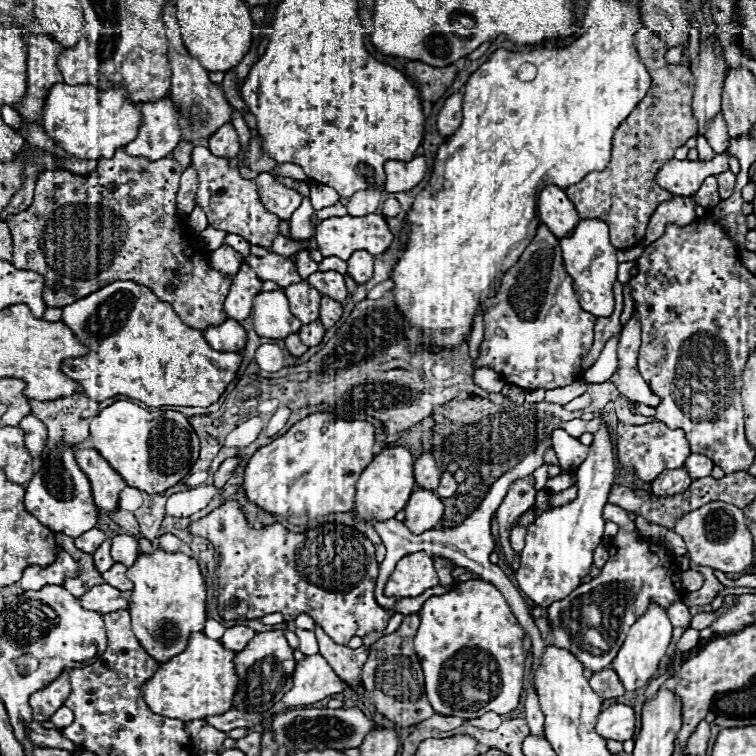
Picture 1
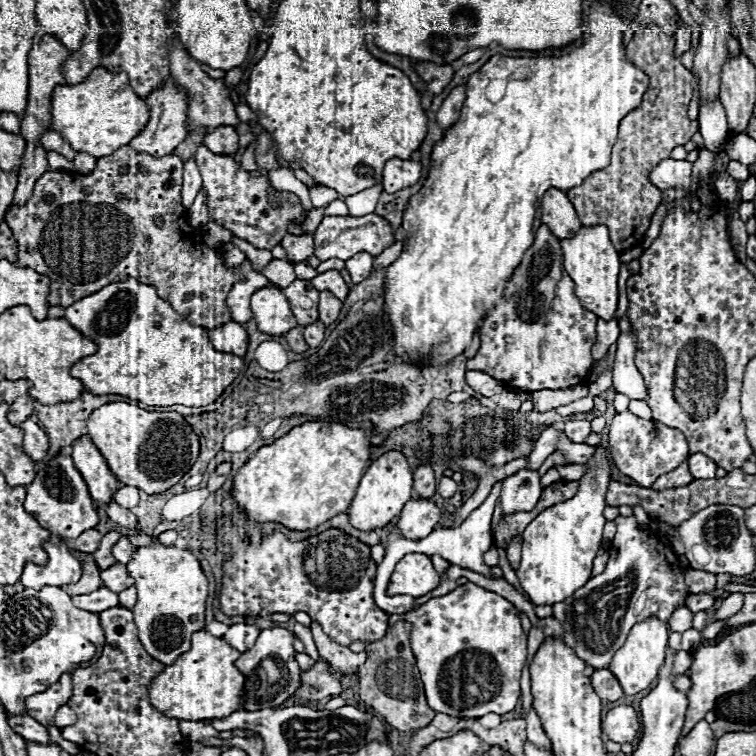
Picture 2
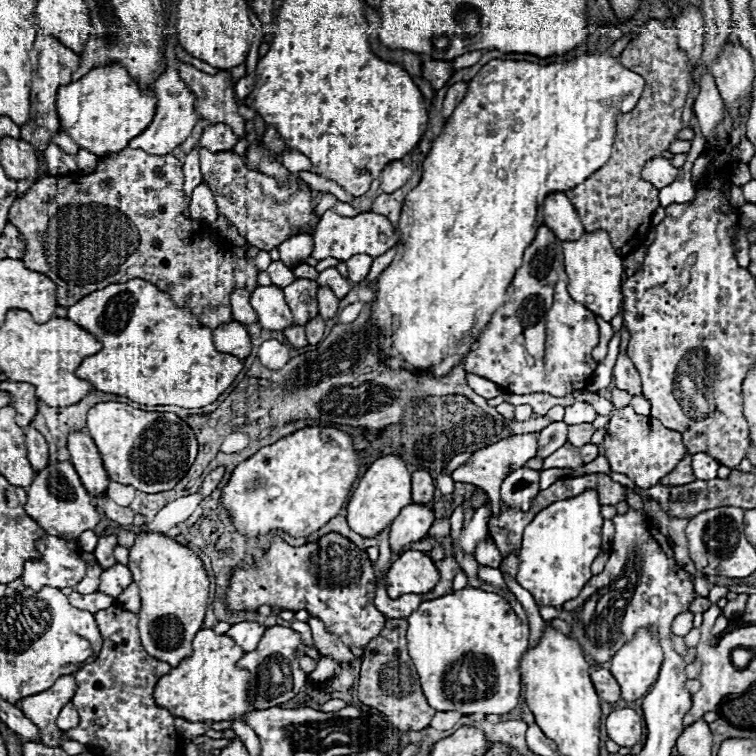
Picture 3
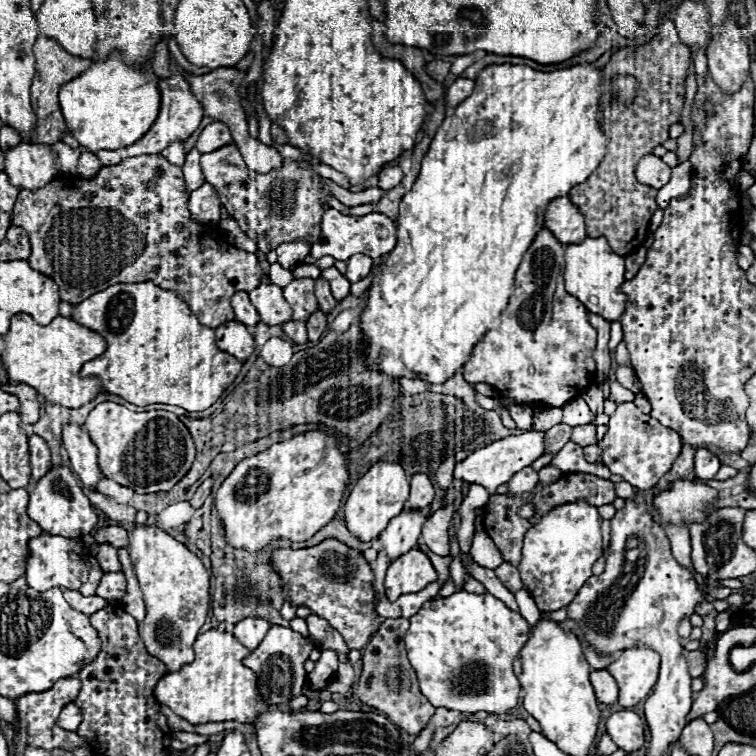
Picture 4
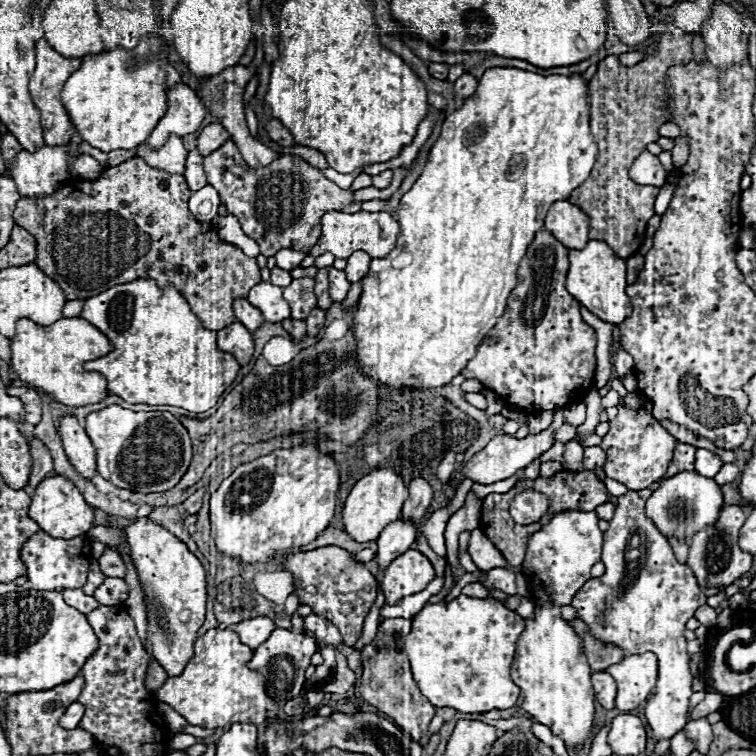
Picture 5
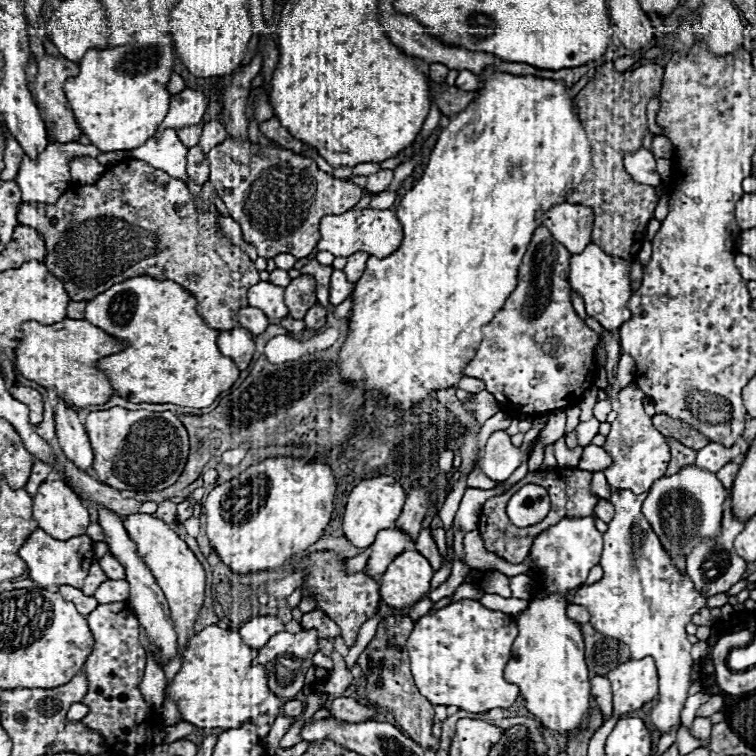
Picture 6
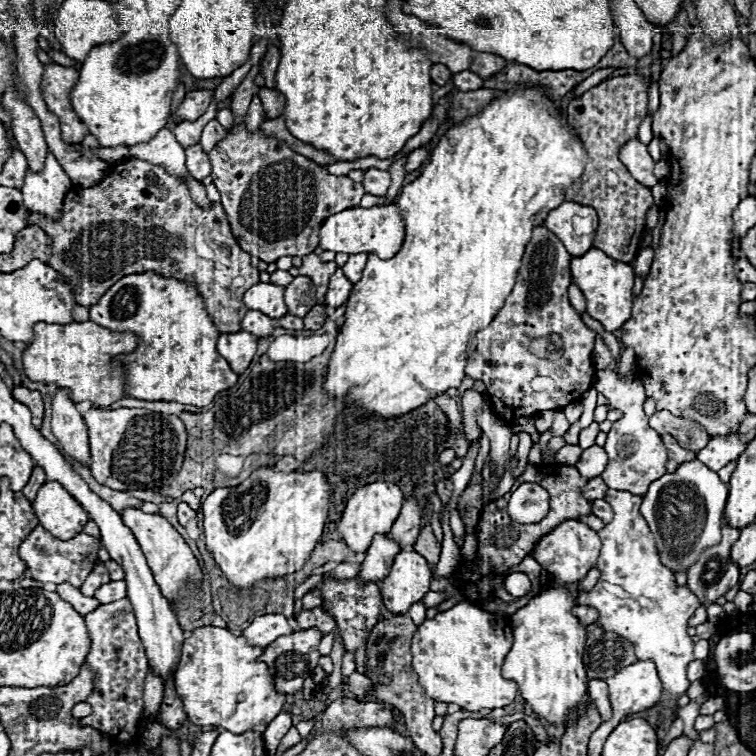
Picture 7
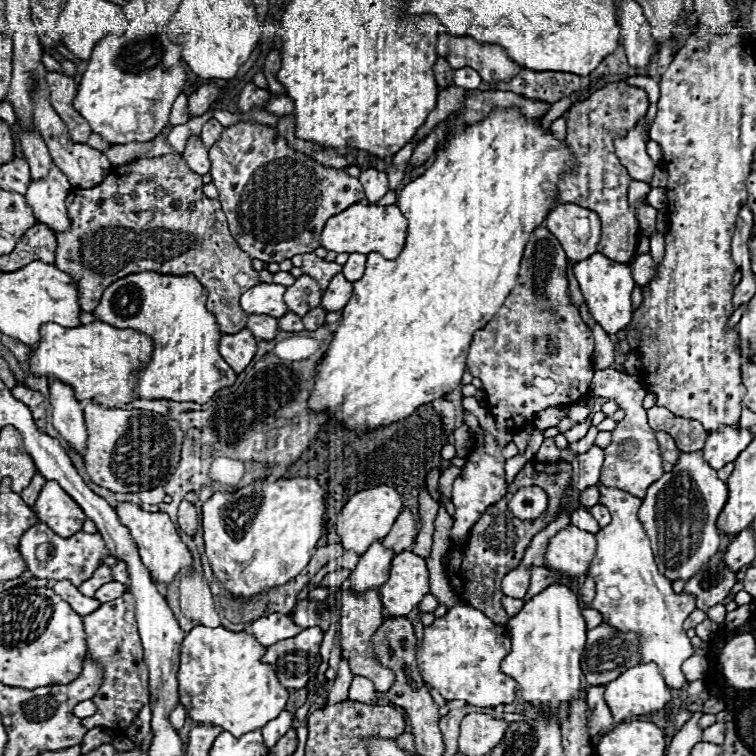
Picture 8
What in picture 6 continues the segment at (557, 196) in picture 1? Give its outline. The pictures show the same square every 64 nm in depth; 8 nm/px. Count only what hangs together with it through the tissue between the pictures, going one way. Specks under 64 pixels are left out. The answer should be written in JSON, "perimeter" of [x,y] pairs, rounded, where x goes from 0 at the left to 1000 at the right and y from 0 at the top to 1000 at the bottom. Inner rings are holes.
{"perimeter":[[[735,270],[720,283],[720,299],[730,312],[746,323],[754,336],[767,336],[780,323],[786,280],[778,272],[767,270]],[[772,288],[772,299],[765,294]]]}

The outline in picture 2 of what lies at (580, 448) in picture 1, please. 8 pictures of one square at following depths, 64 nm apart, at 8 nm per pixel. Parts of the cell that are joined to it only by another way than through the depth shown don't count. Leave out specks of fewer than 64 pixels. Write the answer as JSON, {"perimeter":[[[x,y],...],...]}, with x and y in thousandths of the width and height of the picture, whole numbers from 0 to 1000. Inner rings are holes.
{"perimeter":[[[743,577],[743,579],[741,579],[741,590],[738,590],[738,595],[741,595],[757,614],[775,614],[775,611],[783,606],[788,590],[759,587],[759,585],[754,585],[749,577]]]}

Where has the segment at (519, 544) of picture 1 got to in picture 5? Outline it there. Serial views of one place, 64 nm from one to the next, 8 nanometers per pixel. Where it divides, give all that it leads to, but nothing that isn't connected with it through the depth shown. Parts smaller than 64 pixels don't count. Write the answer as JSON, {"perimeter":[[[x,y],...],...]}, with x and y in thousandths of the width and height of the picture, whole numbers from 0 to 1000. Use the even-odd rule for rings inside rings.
{"perimeter":[[[653,751],[643,759],[643,770],[638,770],[643,780],[661,780],[672,788],[680,788],[683,786],[683,759],[669,754],[669,751]]]}

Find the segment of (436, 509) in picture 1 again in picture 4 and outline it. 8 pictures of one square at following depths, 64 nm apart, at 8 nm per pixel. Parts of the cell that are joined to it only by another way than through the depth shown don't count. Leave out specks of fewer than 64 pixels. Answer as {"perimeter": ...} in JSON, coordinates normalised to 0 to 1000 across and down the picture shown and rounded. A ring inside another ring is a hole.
{"perimeter":[[[534,675],[529,683],[519,685],[511,701],[505,701],[505,706],[500,709],[505,730],[516,741],[521,741],[526,738],[526,733],[537,733],[537,728],[545,728],[556,712],[563,685],[563,677],[556,675]]]}

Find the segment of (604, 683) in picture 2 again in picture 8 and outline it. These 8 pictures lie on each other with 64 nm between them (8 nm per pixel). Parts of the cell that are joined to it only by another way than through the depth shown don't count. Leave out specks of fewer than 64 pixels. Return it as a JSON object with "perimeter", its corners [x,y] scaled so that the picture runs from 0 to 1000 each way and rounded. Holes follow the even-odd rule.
{"perimeter":[[[780,907],[775,929],[778,929],[778,939],[783,942],[778,947],[780,974],[788,974],[794,968],[807,968],[817,960],[817,958],[812,958],[810,944],[807,944],[802,929],[799,929],[799,907]]]}

